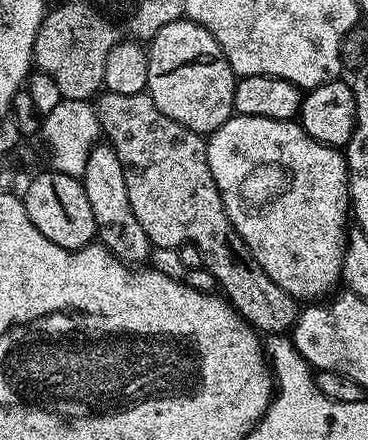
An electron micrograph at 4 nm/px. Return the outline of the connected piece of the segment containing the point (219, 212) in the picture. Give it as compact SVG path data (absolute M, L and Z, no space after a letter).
M106 91L95 107L104 139L113 145L125 167L127 198L131 198L139 226L147 230L150 245L180 250L184 244L193 244L201 251L202 265L215 276L225 299L245 321L261 334L288 333L297 321L299 302L265 273L235 230L207 162L206 137L167 118L147 94L124 96Z

